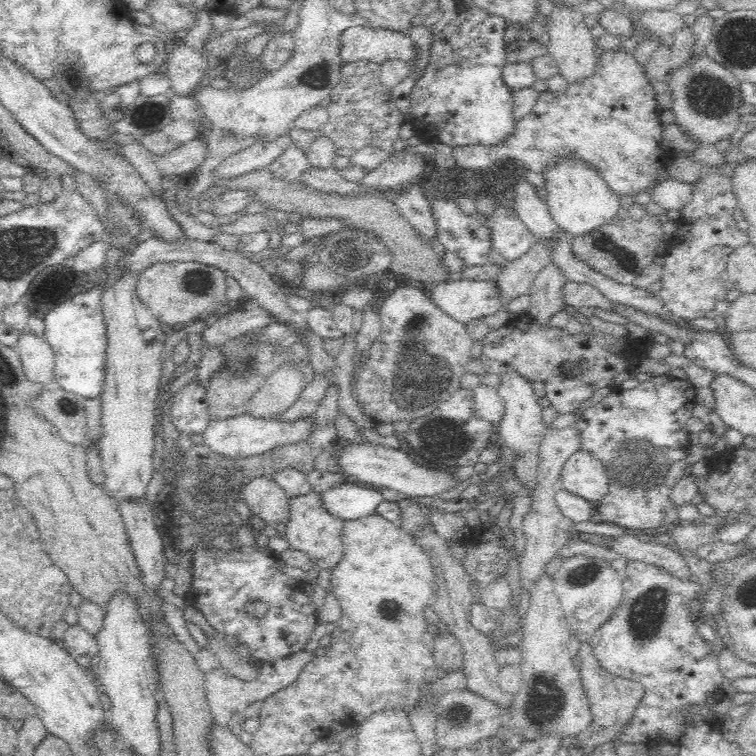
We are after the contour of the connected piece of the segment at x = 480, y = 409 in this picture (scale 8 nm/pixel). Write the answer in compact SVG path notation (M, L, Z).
M472 382L472 391L474 408L476 409L476 412L478 412L481 420L498 426L505 413L505 404L502 400L502 397L497 393L497 387L491 387L490 385L482 385L477 382Z

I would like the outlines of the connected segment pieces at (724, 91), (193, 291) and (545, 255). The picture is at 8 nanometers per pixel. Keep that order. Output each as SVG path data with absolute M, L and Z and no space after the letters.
M708 56L695 61L688 60L682 68L669 75L669 87L673 92L671 110L674 112L676 124L694 141L700 142L700 147L691 155L708 168L728 165L726 154L718 151L714 144L724 137L730 137L737 130L740 116L736 109L744 103L740 81L726 67L712 61Z
M163 261L151 264L139 274L136 295L160 324L172 328L176 324L191 323L194 318L203 318L210 306L223 302L226 277L224 271L204 263Z
M535 242L534 248L522 258L506 263L502 272L495 278L503 298L514 299L527 294L538 273L550 263L549 248L541 242Z

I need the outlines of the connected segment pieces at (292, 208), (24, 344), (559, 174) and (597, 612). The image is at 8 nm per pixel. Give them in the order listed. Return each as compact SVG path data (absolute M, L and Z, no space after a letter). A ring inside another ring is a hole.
M269 168L235 178L214 178L211 187L218 187L225 192L245 190L251 194L251 199L267 209L267 213L286 213L297 219L302 215L312 218L338 218L342 219L351 229L370 230L391 252L391 272L400 280L409 280L422 284L423 282L447 282L453 279L448 268L434 250L422 238L418 238L412 226L400 216L396 206L384 198L341 198L338 194L323 194L312 190L308 185L301 183L287 184L282 180L273 178Z
M22 331L14 348L26 378L44 385L53 381L54 353L44 336Z
M576 157L566 159L566 162L556 166L552 172L544 174L544 179L549 214L559 226L560 232L570 234L573 239L592 236L594 232L604 228L606 223L612 222L621 210L619 197L609 190L597 171Z
M578 555L565 557L563 563L560 565L558 572L553 574L555 582L555 593L559 598L562 610L568 618L568 622L572 624L572 630L574 630L574 636L580 640L580 642L586 642L590 644L594 632L610 618L610 614L614 612L614 608L618 608L623 597L623 588L621 577L618 570L615 570L611 566L600 566L598 574L594 576L594 580L586 582L586 584L572 584L570 582L570 572L566 572L568 566L574 566L574 562L582 562Z

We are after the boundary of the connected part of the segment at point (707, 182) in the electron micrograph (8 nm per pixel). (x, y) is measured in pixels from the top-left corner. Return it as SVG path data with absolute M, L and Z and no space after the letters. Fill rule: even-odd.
M707 173L699 178L698 182L691 183L691 200L685 205L685 218L680 218L680 222L688 222L688 226L696 226L694 236L686 236L680 246L682 250L676 250L676 256L668 252L668 256L663 256L661 291L658 293L662 305L669 315L678 321L690 321L705 318L706 314L715 309L717 304L730 298L734 294L734 286L726 276L727 260L739 248L749 244L749 237L745 232L737 228L733 214L737 209L737 199L735 198L731 178L718 173Z

